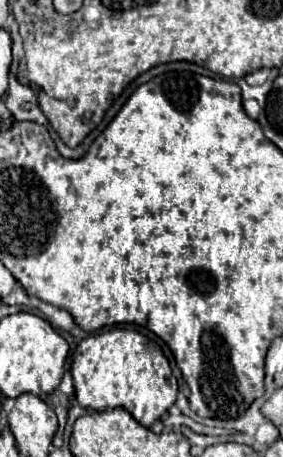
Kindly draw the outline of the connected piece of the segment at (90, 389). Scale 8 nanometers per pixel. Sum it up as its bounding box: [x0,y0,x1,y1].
[71,328,177,426]

